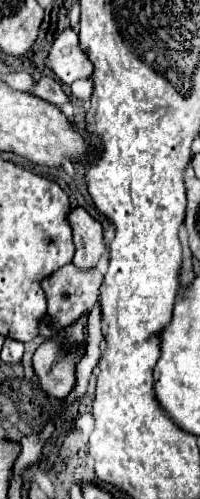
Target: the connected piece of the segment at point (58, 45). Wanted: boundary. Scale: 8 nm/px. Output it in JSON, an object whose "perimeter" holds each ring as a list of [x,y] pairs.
{"perimeter":[[[66,28],[52,44],[52,50],[48,54],[52,72],[56,78],[60,78],[64,84],[72,84],[78,78],[90,78],[92,76],[92,62],[78,46],[78,36],[72,28]]]}

